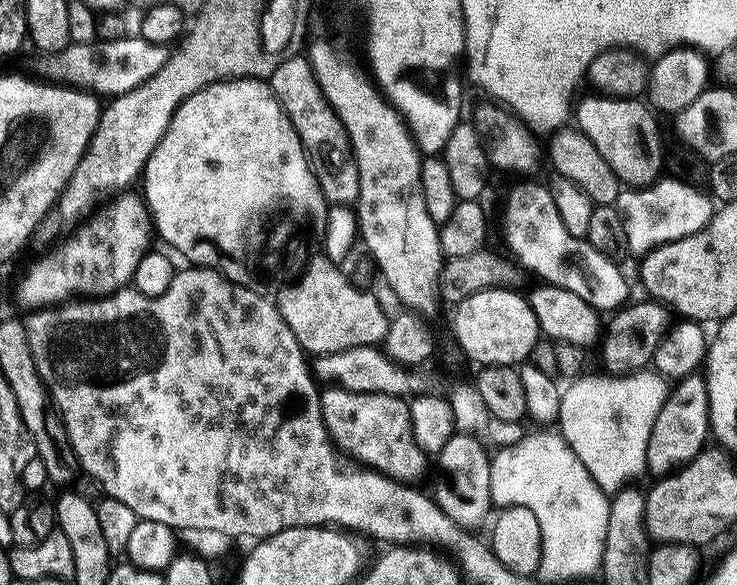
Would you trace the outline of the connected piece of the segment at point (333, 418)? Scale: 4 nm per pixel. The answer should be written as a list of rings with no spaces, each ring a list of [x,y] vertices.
[[[332,386],[321,395],[320,407],[333,445],[353,456],[356,459],[353,461],[401,482],[416,482],[423,474],[429,457],[416,440],[407,399],[377,392],[348,392],[345,388]]]

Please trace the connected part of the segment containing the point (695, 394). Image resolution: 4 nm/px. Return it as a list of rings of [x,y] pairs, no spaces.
[[[703,375],[685,376],[677,379],[675,384],[669,391],[665,404],[658,411],[658,418],[655,419],[653,429],[650,430],[649,445],[646,448],[645,469],[649,473],[652,471],[653,477],[656,478],[670,476],[673,472],[691,462],[699,452],[704,451],[706,447],[704,439],[709,439],[710,436],[708,427],[708,395],[706,394],[706,382]]]

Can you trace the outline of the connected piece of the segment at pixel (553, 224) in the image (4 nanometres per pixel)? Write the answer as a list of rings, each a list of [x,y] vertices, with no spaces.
[[[524,182],[516,185],[508,194],[504,208],[504,238],[512,250],[511,255],[524,267],[524,265],[536,272],[547,285],[555,288],[570,290],[586,300],[592,308],[599,312],[615,311],[625,305],[629,299],[628,282],[620,272],[620,266],[608,256],[598,253],[588,244],[587,239],[579,238],[570,234],[558,217],[558,210],[553,202],[553,195],[550,194],[547,185],[534,182]]]

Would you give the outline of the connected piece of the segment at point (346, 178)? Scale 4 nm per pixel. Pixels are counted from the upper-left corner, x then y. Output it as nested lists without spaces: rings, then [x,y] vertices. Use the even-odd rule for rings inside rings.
[[[293,54],[278,62],[270,77],[270,87],[282,110],[290,118],[313,169],[319,170],[315,177],[320,183],[324,199],[332,206],[355,205],[360,199],[360,179],[356,155],[352,152],[352,142],[342,118],[332,109],[322,90],[307,55]],[[320,168],[324,172],[320,172]]]

